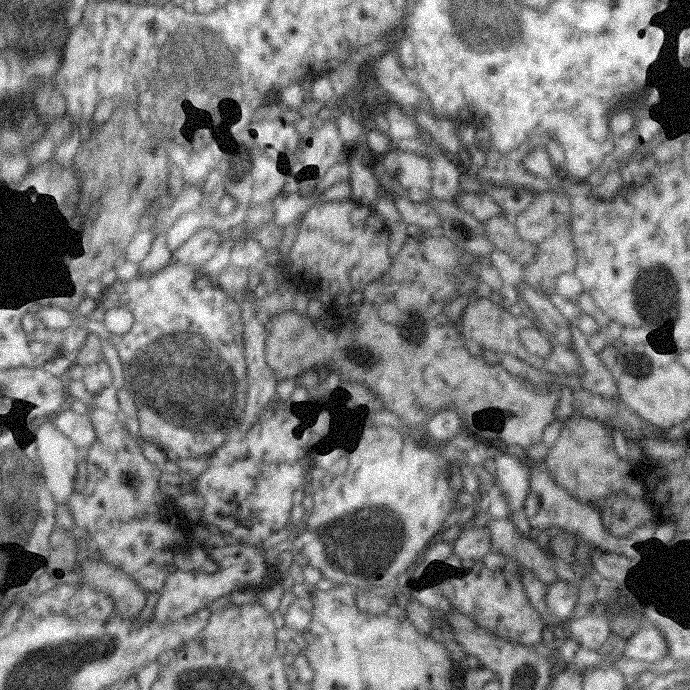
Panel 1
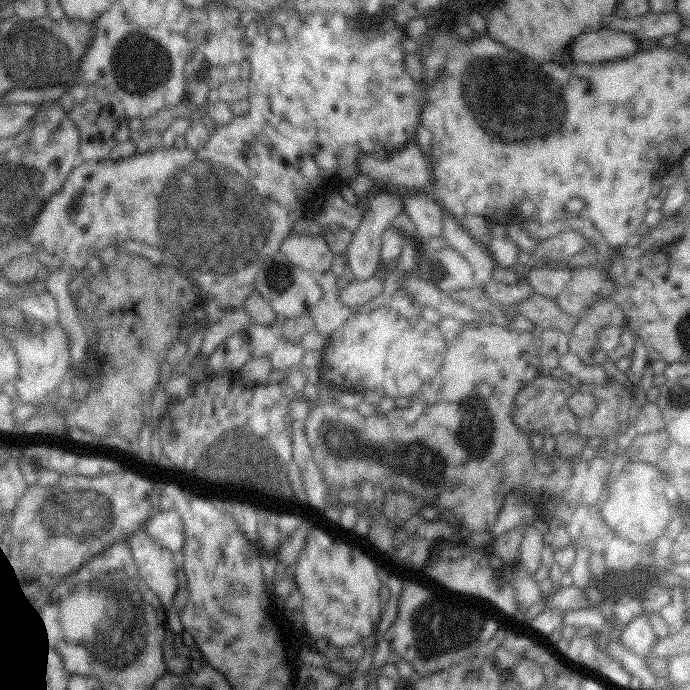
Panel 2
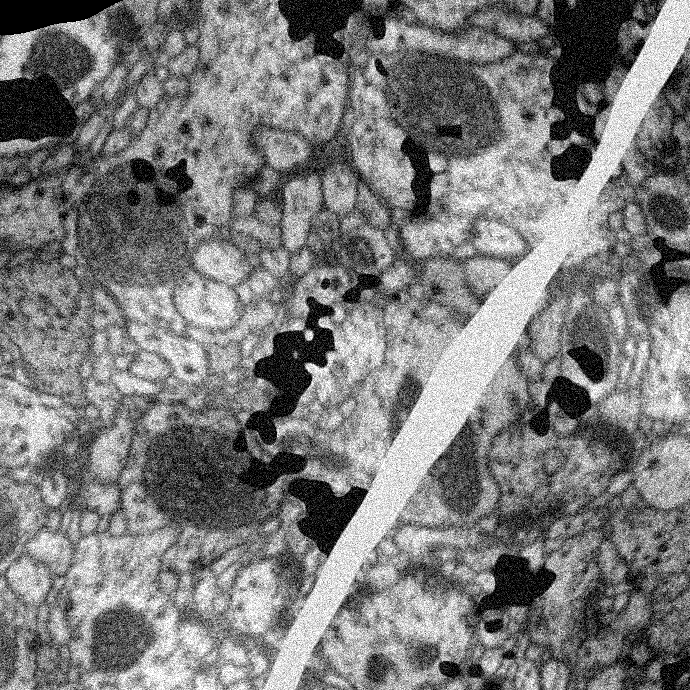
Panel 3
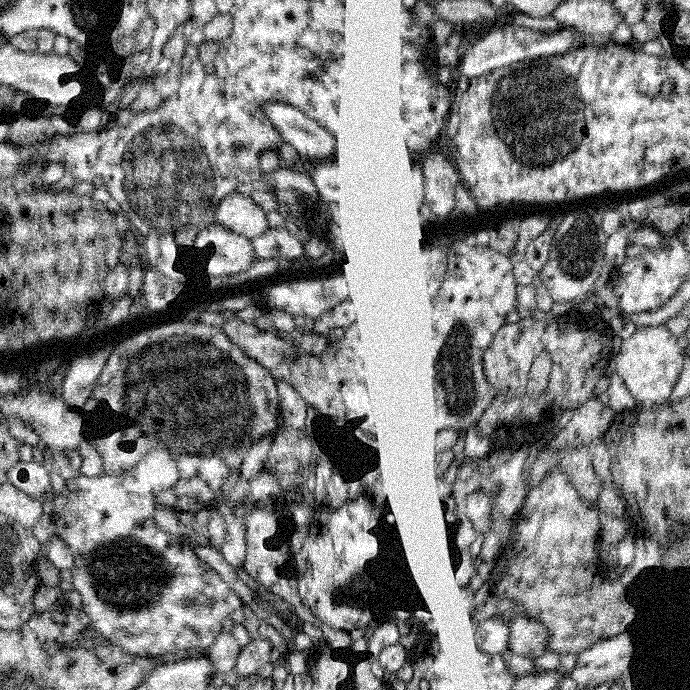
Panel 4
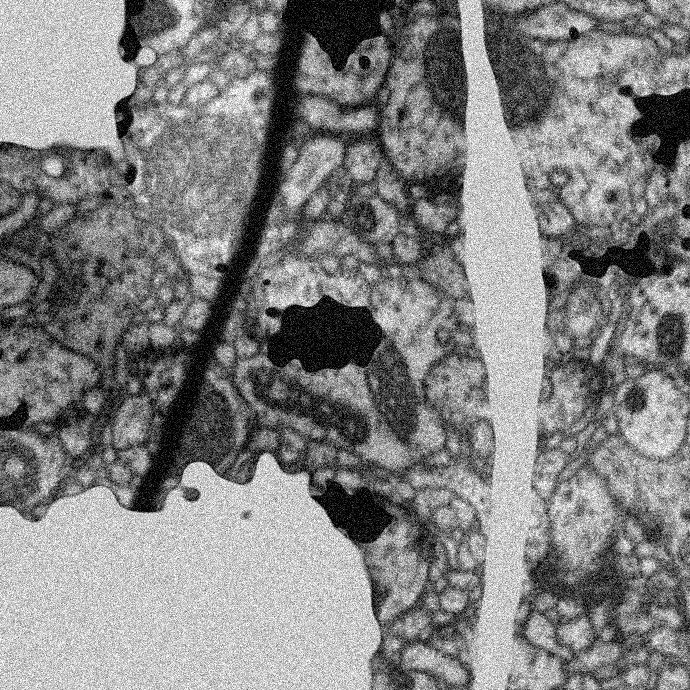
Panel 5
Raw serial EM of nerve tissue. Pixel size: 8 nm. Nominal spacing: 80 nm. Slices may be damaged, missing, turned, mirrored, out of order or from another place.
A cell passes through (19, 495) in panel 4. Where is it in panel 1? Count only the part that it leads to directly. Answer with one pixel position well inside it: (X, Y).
(58, 454)

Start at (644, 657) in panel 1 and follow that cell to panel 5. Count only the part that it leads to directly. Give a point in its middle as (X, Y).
(672, 680)

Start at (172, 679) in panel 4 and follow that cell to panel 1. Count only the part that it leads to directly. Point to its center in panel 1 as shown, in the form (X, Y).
(243, 569)

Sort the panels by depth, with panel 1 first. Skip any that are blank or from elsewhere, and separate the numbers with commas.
1, 2, 5, 3, 4

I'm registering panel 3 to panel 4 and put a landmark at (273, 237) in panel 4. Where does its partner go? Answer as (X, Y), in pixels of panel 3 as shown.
(251, 278)

